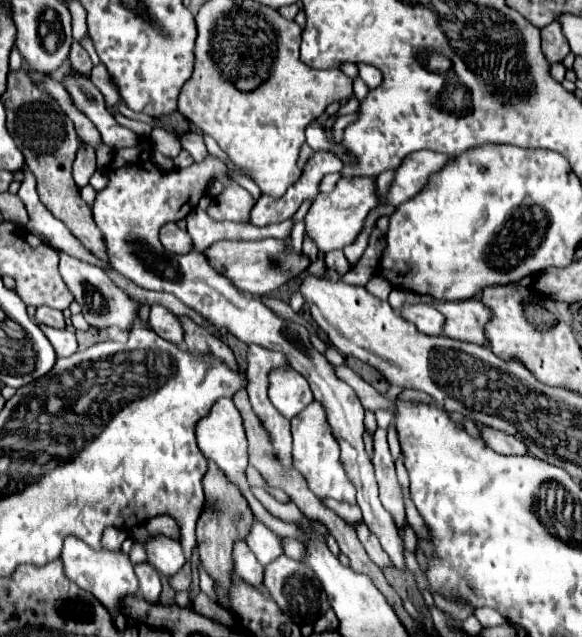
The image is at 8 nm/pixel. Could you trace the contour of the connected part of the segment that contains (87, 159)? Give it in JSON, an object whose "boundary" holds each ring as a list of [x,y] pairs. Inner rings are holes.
{"boundary":[[[82,143],[74,161],[74,179],[80,187],[88,185],[90,175],[96,171],[96,157],[94,157],[94,147],[88,143]]]}

